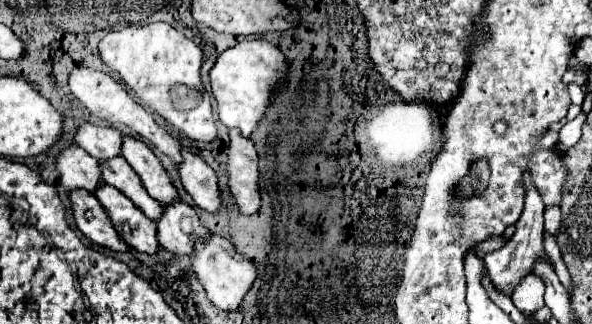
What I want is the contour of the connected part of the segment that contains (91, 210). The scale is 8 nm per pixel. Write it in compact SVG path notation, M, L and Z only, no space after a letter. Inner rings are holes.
M73 190L69 194L69 200L73 204L73 216L75 216L77 228L93 244L99 244L99 246L105 246L105 248L117 250L117 252L129 250L127 242L117 234L105 208L93 194L85 194L83 190Z

